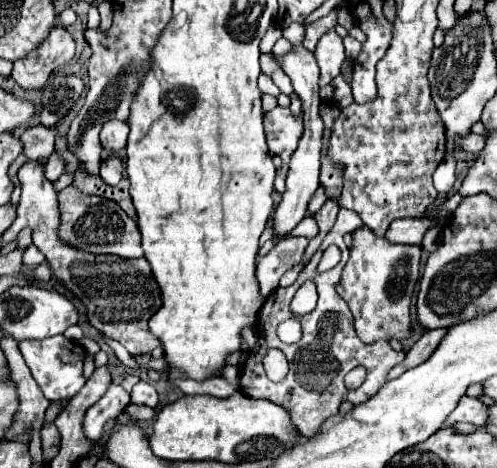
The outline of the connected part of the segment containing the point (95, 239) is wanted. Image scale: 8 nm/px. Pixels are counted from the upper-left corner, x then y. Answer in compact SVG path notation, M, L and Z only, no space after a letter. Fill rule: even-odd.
M68 186L58 194L58 203L60 210L58 235L64 242L94 254L116 254L122 258L144 256L144 250L140 246L140 230L136 222L122 210L118 210L118 206L112 200L88 196L82 194L78 188Z

